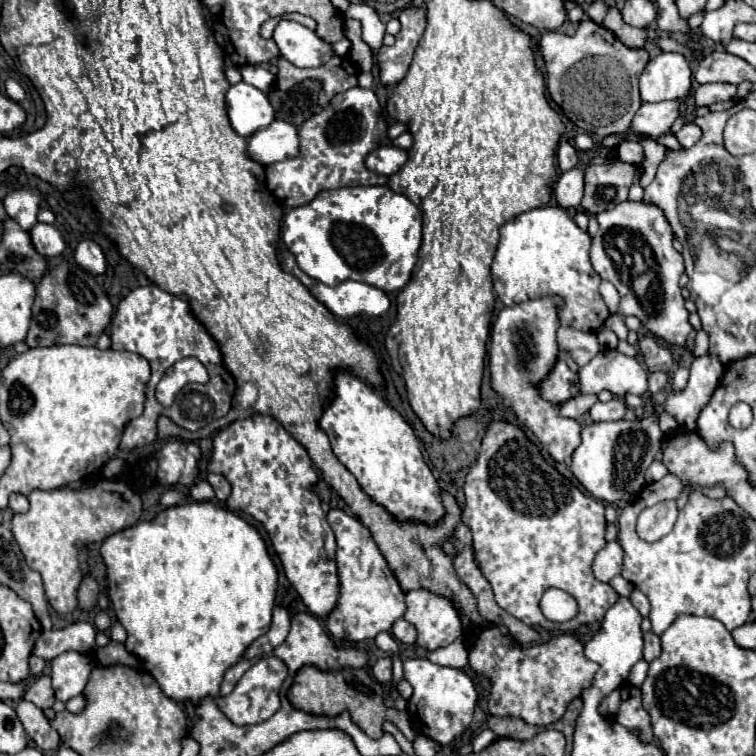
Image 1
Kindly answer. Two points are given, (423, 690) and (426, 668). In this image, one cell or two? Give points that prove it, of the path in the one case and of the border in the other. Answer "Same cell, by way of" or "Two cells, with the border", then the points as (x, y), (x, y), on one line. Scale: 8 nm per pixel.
Same cell, by way of (423, 679)

